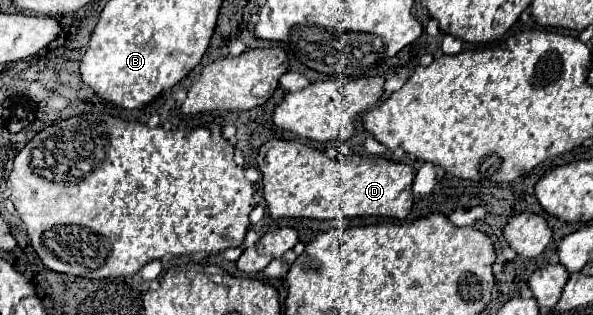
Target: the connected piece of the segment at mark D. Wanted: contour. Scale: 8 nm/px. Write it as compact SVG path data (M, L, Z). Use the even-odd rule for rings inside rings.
M271 139L261 145L257 167L263 173L263 197L271 217L309 217L341 220L341 217L395 217L405 219L413 205L413 167L377 155L347 155L329 159L325 153L295 141Z

